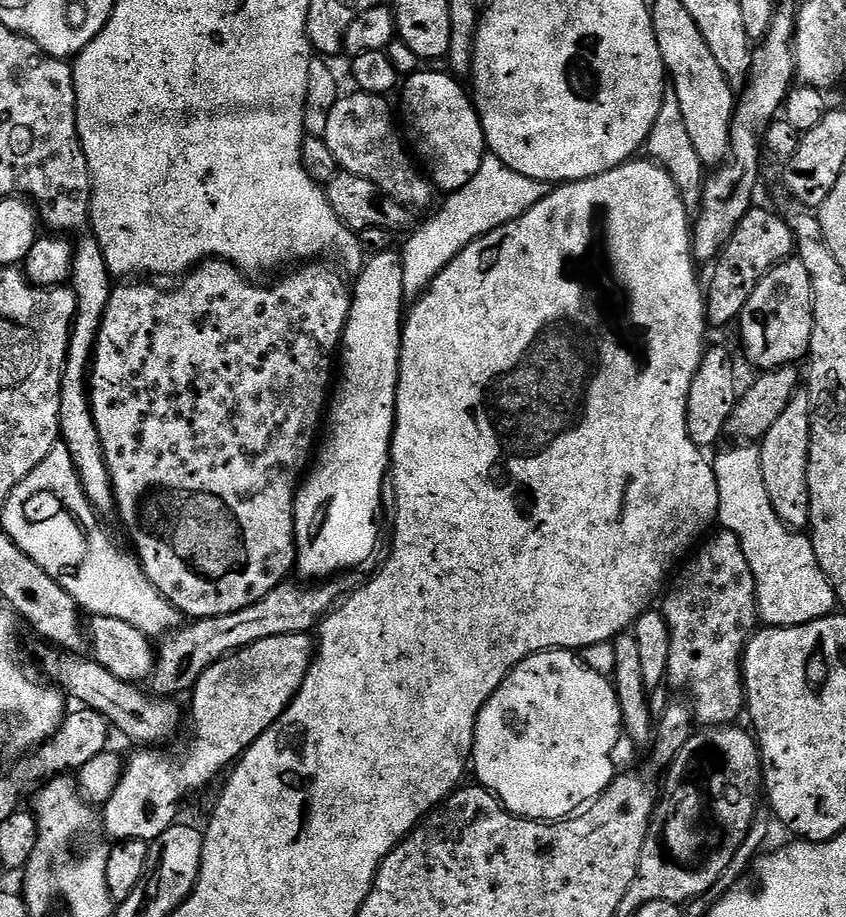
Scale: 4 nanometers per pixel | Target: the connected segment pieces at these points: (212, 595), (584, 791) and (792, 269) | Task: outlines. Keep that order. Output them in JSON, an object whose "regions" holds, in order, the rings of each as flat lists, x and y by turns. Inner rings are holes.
{"regions":[[[205,260,203,264,197,264,191,272,187,273,179,281,177,288,159,288,156,282,124,282,121,286,113,287,112,297,108,303,106,314,104,315,103,326,100,330,100,337,96,340,96,351,92,367,90,369,90,399,92,402,92,413,98,426,100,441,104,450,104,457,108,463,108,473,112,476,112,489,116,494,115,509,120,512,120,518,132,538,131,547,138,557,140,566,144,573,154,582,154,586,163,594,165,600,169,600,185,617,205,620,211,616,221,616,242,610,254,602,258,602,270,590,274,590,280,584,289,579,288,571,293,571,296,563,296,494,305,479,306,473,310,468,310,461,314,456,314,444,312,448,312,439,317,436,322,428,322,421,326,416,326,409,330,403,330,389,334,384,334,365,338,360,338,353,344,338,344,331,348,325,348,315,352,305,352,294,350,284,340,277,341,269,339,267,331,268,328,262,308,262,303,266,296,266,291,269,281,280,276,280,273,284,255,284,255,279,249,278,241,272,235,264,229,260]],[[554,648,523,660,482,706,470,764,474,772,476,768,479,787,493,792,516,816,562,820,591,805,612,785,618,775,612,755,620,736,622,721,613,681,587,668,575,651]],[[785,258,777,268,771,268,765,274,742,310,739,328,744,352,756,370,786,368,807,357,814,330,814,314,810,274,806,274,806,266,800,259]]]}

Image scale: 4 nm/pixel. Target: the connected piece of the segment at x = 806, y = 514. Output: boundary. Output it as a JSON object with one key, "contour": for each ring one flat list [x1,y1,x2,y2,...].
{"contour":[[801,390,790,398,783,414,778,414,778,422,759,441,762,478,766,482,766,494,770,494,773,510,782,518,786,527,804,530,810,522,810,478,808,459,812,445,812,403,807,391]]}

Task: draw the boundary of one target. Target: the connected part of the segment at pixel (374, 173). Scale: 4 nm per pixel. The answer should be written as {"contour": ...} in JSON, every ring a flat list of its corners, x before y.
{"contour":[[352,90,349,96,341,95,330,110,324,141,343,171,374,182,374,186,409,210,428,208,432,204,434,185,424,172,416,172,412,165,412,156,400,137,396,116,388,102,383,96,359,90]]}

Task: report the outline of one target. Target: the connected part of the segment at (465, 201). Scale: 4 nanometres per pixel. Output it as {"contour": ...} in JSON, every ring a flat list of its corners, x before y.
{"contour":[[486,155,474,178,447,197,448,201,440,216,434,217,425,228,417,227,411,233,412,260,410,256,404,262,405,297,419,297,442,274,442,270,446,270,446,266,454,262,454,258,458,258,458,254,462,254,466,246,470,246,470,242,479,240,506,222,526,214,526,210,538,206,538,202,542,202,549,191,549,185,543,184,541,180,526,178,526,174,510,170,510,166,506,166,506,162,502,162,497,156]]}

